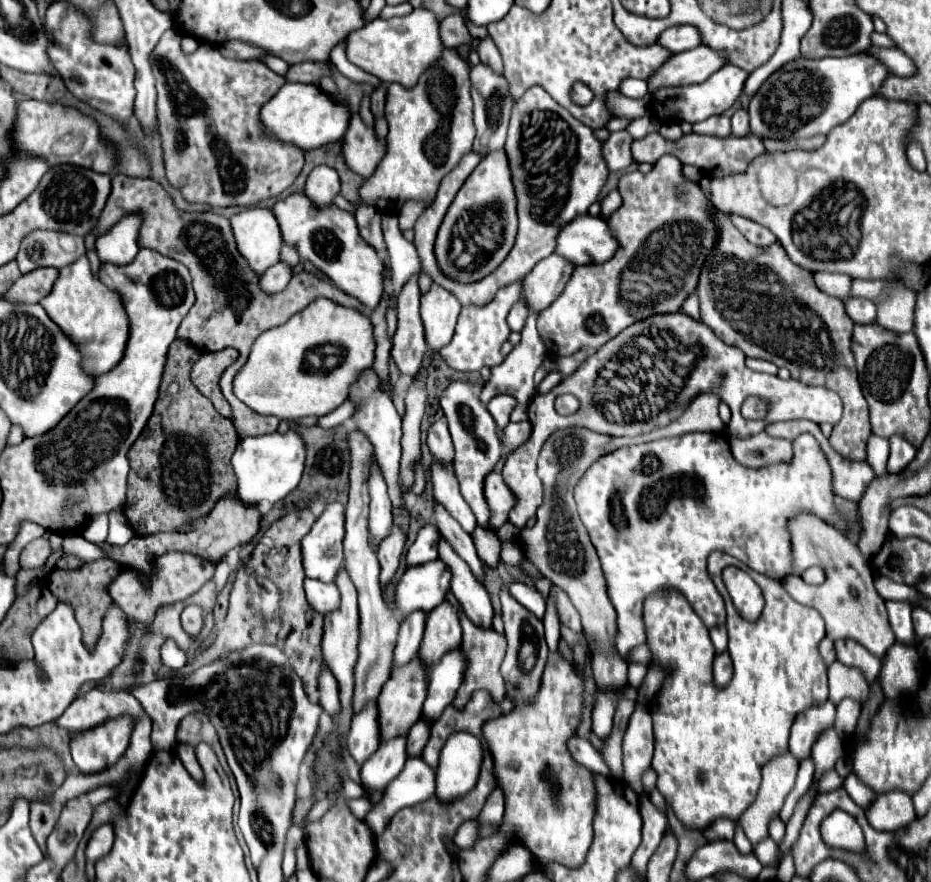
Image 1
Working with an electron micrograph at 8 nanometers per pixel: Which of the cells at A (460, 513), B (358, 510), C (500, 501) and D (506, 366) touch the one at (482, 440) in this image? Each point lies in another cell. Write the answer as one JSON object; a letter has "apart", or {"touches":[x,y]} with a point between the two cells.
{"A":{"touches":[463,495]},"B":"apart","C":{"touches":[485,499]},"D":{"touches":[481,399]}}

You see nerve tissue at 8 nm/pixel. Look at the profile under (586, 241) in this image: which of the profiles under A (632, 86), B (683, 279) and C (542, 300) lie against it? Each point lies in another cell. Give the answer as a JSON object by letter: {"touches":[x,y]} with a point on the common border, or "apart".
{"A":"apart","B":{"touches":[613,253]},"C":{"touches":[564,259]}}

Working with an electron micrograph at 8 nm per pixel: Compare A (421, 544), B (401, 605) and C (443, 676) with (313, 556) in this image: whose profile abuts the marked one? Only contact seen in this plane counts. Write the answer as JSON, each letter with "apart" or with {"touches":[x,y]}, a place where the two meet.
{"A":"apart","B":"apart","C":"apart"}

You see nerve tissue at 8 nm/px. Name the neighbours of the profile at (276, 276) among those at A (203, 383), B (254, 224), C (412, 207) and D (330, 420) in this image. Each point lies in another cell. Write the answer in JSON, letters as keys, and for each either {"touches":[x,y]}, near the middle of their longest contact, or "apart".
{"A":"apart","B":{"touches":[268,268]},"C":"apart","D":"apart"}

